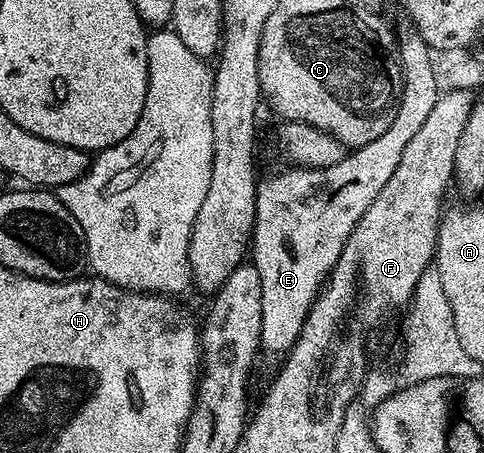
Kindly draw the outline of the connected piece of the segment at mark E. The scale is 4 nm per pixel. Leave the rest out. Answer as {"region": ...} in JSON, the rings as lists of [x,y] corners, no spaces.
{"region":[[[402,18],[394,24],[394,35],[400,49],[400,69],[402,70],[402,102],[398,114],[394,114],[394,122],[386,130],[386,134],[374,138],[374,142],[366,142],[362,147],[349,151],[342,162],[325,168],[289,167],[289,172],[276,172],[259,181],[256,186],[256,225],[250,237],[250,263],[258,270],[258,278],[262,278],[262,334],[261,349],[268,352],[287,354],[296,345],[302,326],[310,314],[312,304],[320,289],[324,287],[332,267],[338,262],[346,242],[352,237],[354,226],[370,210],[370,202],[378,198],[378,190],[390,182],[394,170],[398,170],[398,162],[402,162],[402,153],[410,143],[410,138],[418,134],[419,128],[426,122],[430,110],[434,110],[434,102],[442,93],[434,82],[432,63],[428,43],[416,29],[412,19]]]}

